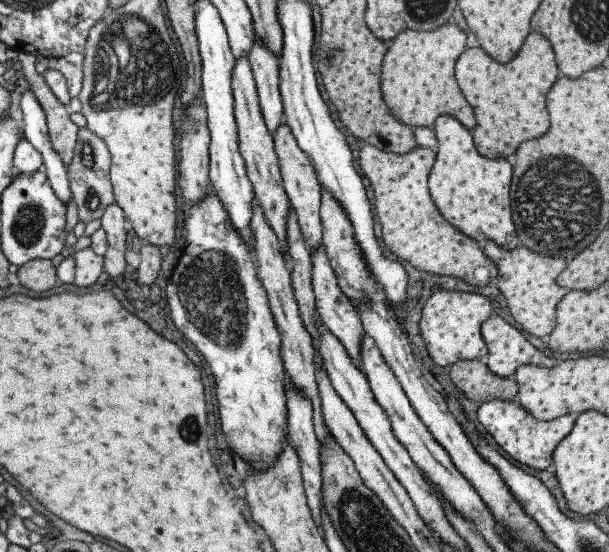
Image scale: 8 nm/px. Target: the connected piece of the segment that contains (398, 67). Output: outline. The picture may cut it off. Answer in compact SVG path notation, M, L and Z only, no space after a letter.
M441 27L432 32L413 32L410 29L403 30L393 41L387 44L387 50L383 54L380 65L380 94L389 113L403 125L410 128L433 127L434 121L442 115L455 117L467 130L475 127L475 119L471 113L471 107L463 99L463 94L455 83L453 65L459 54L465 49L465 33L461 33L457 27Z

